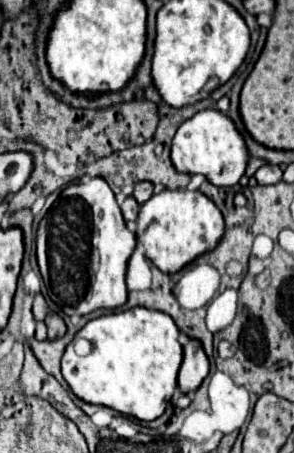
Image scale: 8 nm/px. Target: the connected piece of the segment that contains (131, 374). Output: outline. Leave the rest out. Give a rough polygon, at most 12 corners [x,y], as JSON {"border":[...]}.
{"border":[[170,315],[88,321],[62,375],[78,399],[138,421],[164,413],[184,355]]}

